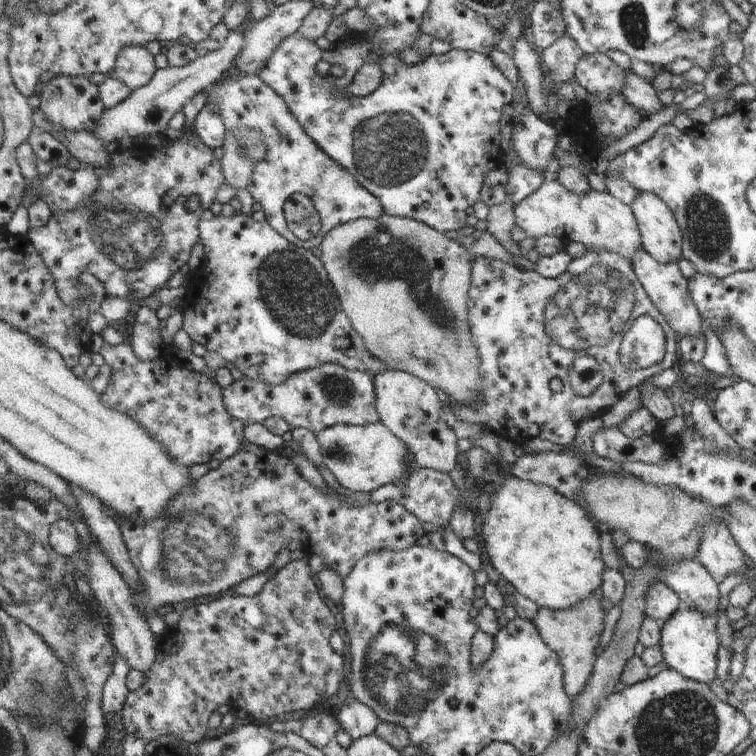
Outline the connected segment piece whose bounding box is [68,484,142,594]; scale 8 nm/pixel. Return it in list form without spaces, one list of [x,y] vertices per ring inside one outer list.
[[[75,484],[68,485],[73,496],[77,498],[85,518],[87,518],[87,524],[89,524],[96,538],[99,539],[98,542],[108,554],[115,568],[122,573],[133,594],[138,593],[138,588],[142,582],[139,572],[137,572],[137,566],[131,560],[120,524],[115,516],[101,504],[101,500],[97,496],[85,492],[83,488],[79,488]]]

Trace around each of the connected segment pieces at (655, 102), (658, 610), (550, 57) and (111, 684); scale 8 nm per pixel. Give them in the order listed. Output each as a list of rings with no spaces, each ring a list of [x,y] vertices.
[[[627,70],[627,78],[625,78],[625,86],[623,86],[623,94],[631,104],[637,109],[647,112],[647,116],[656,114],[664,107],[661,100],[657,98],[656,91],[645,80],[635,75],[633,70]]]
[[[660,581],[647,586],[645,606],[645,614],[655,620],[659,626],[682,607],[675,592]]]
[[[569,35],[559,38],[550,48],[545,49],[542,60],[552,79],[552,84],[561,86],[573,80],[577,64],[584,54],[579,44]]]
[[[119,655],[114,664],[114,671],[104,687],[102,707],[105,714],[113,716],[114,712],[121,712],[126,706],[131,691],[127,686],[131,669],[127,659]]]

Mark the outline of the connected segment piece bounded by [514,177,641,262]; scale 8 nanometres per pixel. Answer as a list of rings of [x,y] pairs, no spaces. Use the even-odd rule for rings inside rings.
[[[547,177],[546,182],[537,192],[531,194],[520,204],[514,205],[517,225],[527,236],[535,239],[550,235],[563,243],[582,243],[587,249],[613,252],[627,262],[633,262],[637,250],[641,250],[635,214],[630,206],[612,196],[608,191],[591,190],[589,194],[577,196],[567,190],[558,180]]]

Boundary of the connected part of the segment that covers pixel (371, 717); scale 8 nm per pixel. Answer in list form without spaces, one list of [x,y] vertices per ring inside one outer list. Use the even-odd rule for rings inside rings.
[[[352,691],[338,711],[338,720],[353,741],[372,735],[381,723],[375,711],[363,704]]]

